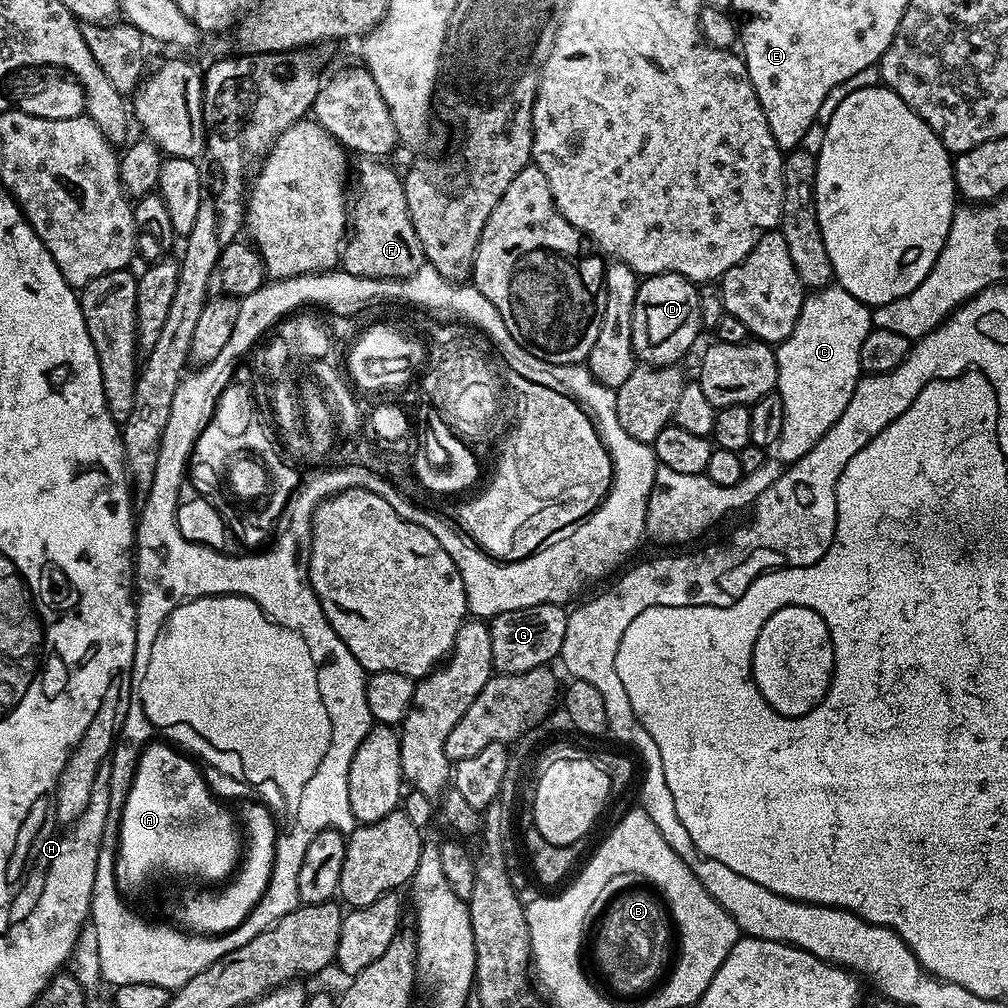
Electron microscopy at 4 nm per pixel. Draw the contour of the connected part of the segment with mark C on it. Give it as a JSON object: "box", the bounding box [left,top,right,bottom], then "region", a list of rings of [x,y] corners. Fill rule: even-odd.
{"box":[774,284,873,463],"region":[[[831,284],[805,297],[794,330],[775,351],[778,366],[776,391],[782,398],[783,420],[782,432],[779,434],[779,442],[774,446],[774,453],[776,452],[782,463],[796,463],[801,460],[821,440],[822,434],[841,417],[862,375],[858,362],[859,351],[873,327],[869,305],[860,303],[840,285]]]}

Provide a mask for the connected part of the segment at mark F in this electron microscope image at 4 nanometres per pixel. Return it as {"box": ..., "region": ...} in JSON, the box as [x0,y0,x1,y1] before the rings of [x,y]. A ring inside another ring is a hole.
{"box":[342,158,425,280],"region":[[[364,158],[359,161],[361,164],[356,168],[356,188],[360,193],[357,194],[356,200],[350,204],[350,235],[345,239],[342,245],[343,263],[350,269],[353,276],[361,276],[362,278],[370,278],[371,280],[405,280],[407,276],[413,276],[419,268],[425,267],[424,251],[422,250],[422,242],[418,242],[418,234],[414,234],[414,222],[410,222],[410,210],[406,206],[406,194],[404,193],[404,182],[401,173],[396,173],[394,169],[387,168],[387,163],[381,162],[376,158]]]}

